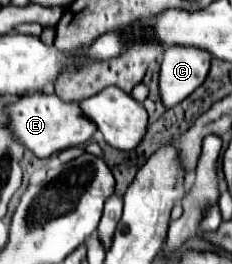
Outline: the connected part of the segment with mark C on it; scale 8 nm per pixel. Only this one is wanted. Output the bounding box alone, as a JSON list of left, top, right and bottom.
[159,47,211,109]

